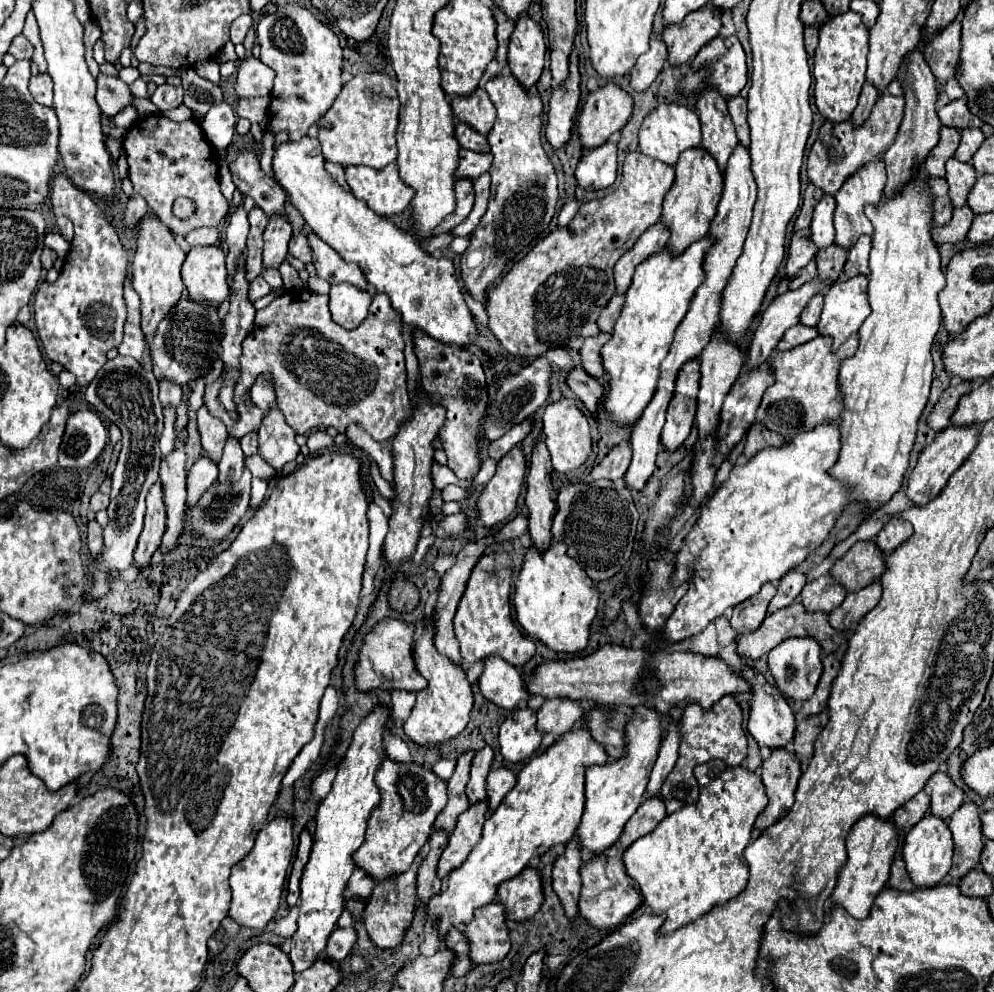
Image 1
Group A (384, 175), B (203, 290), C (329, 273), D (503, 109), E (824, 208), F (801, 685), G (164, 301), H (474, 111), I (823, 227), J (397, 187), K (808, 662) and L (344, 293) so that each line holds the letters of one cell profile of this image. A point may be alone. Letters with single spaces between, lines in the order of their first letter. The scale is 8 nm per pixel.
A J
B
C
D
E I
F K
G
H
L

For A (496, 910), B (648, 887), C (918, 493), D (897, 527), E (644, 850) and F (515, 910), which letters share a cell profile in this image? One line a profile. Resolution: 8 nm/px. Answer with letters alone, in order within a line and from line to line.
A
B E
C
D
F

